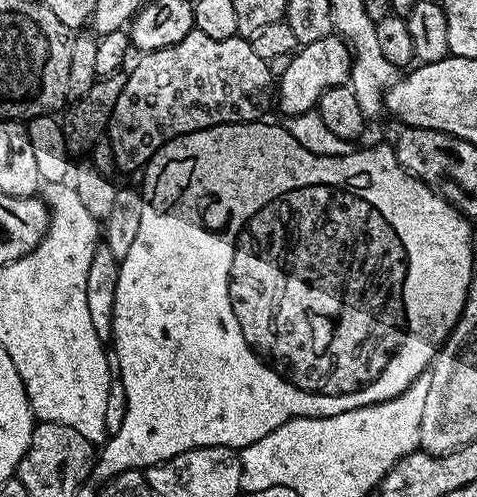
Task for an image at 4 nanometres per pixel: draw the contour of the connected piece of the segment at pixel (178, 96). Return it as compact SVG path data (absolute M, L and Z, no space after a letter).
M193 30L189 33L189 37L177 41L177 45L169 45L165 49L157 49L156 51L148 51L138 56L139 60L135 63L135 68L128 70L125 87L121 91L117 103L112 109L111 120L108 121L105 137L111 143L111 152L115 158L115 167L123 171L135 171L146 168L150 164L152 157L159 151L164 150L168 143L174 143L182 140L185 135L198 135L206 133L211 127L226 127L228 125L255 125L260 122L259 119L266 113L270 107L273 107L273 76L269 73L269 65L266 59L257 57L257 53L253 53L253 45L243 37L232 37L230 39L214 39L213 37L205 37L205 33Z

